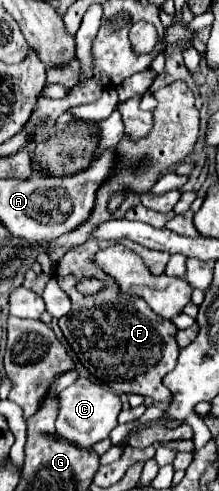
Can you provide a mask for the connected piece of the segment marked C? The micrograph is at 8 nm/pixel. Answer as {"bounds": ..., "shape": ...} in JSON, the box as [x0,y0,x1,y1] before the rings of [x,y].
{"bounds":[57,377,121,447],"shape":[[[79,377],[73,385],[59,393],[59,417],[57,417],[57,433],[63,439],[77,443],[79,447],[93,447],[95,443],[109,437],[109,433],[117,427],[117,415],[121,411],[121,399],[117,393],[103,389],[101,385],[91,383],[85,377]]]}

